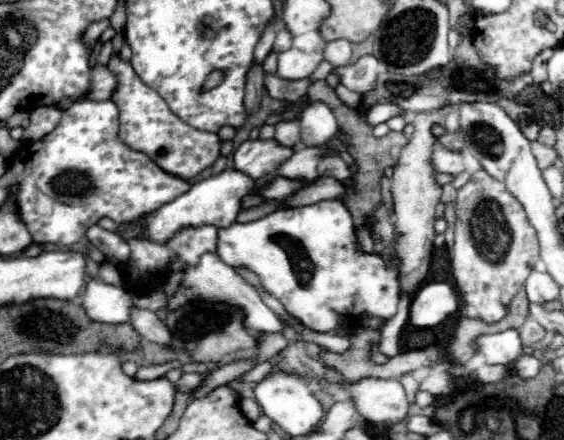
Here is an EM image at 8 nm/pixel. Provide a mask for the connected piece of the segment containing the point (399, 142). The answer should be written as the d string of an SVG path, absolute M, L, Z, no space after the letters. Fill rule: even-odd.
M325 80L313 82L313 84L309 86L307 98L309 98L309 102L323 102L323 104L327 104L327 106L333 110L337 122L339 122L339 130L341 130L343 134L347 134L347 138L351 136L351 142L347 144L347 152L353 156L355 166L357 166L357 172L351 174L351 184L345 186L345 196L341 198L341 202L343 202L343 204L347 206L347 210L351 212L353 222L355 222L355 228L359 228L359 226L363 226L363 224L371 218L375 206L381 202L379 180L381 180L381 176L383 176L383 170L397 164L399 152L401 152L401 148L403 148L409 140L407 140L407 136L405 136L403 132L389 132L389 134L383 136L383 138L375 138L375 136L371 134L371 126L367 124L365 112L359 110L359 108L349 108L349 106L345 106L345 104L337 98L335 90L325 84Z

